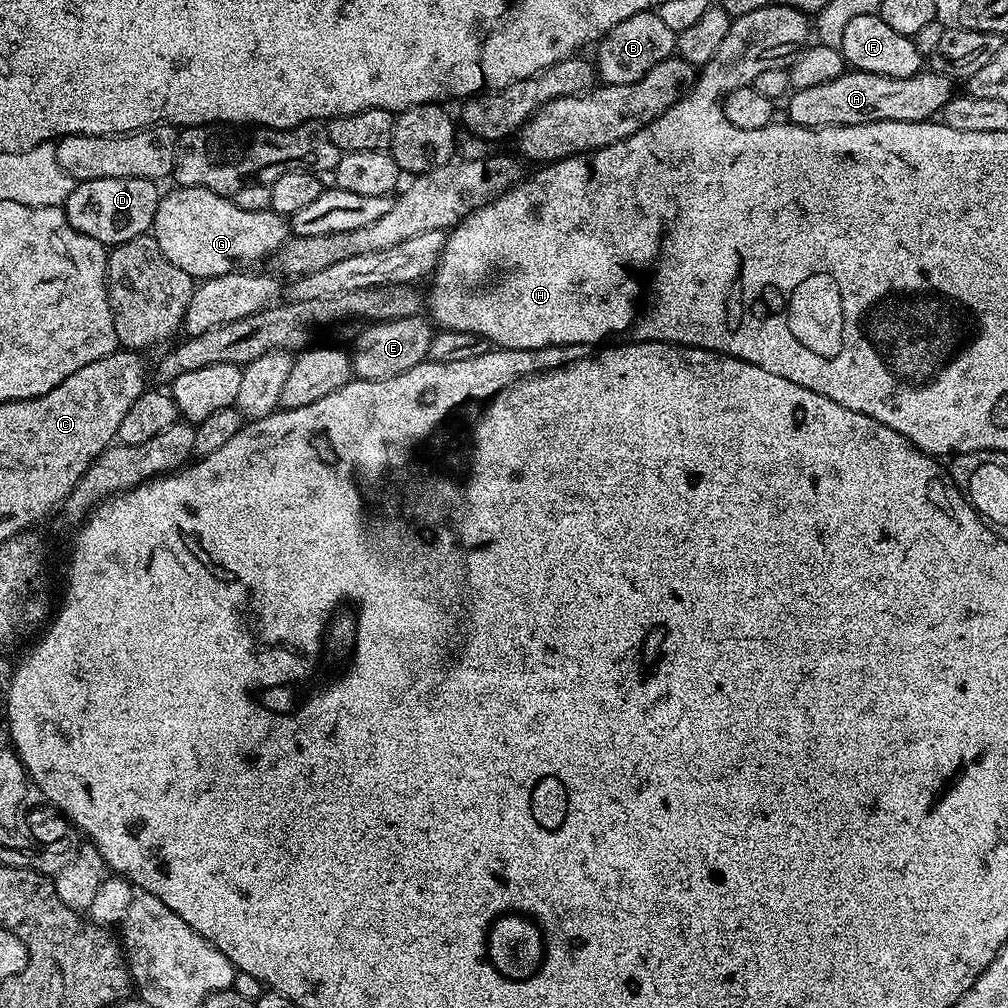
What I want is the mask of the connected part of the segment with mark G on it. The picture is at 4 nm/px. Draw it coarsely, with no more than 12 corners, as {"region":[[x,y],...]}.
{"region":[[205,188],[165,191],[151,236],[194,278],[289,239],[277,212]]}

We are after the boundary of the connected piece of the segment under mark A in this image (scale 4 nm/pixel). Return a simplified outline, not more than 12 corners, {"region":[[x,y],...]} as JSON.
{"region":[[845,70],[797,88],[787,123],[807,128],[933,119],[953,77]]}

